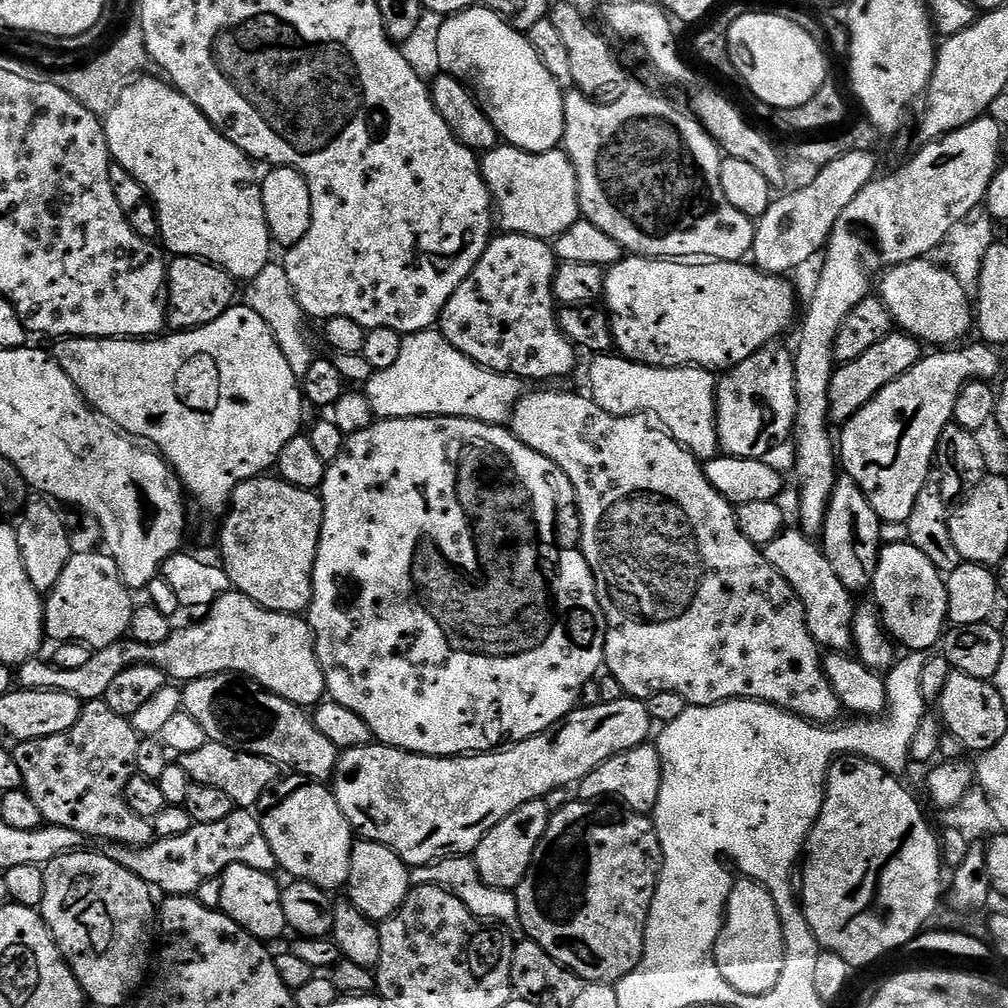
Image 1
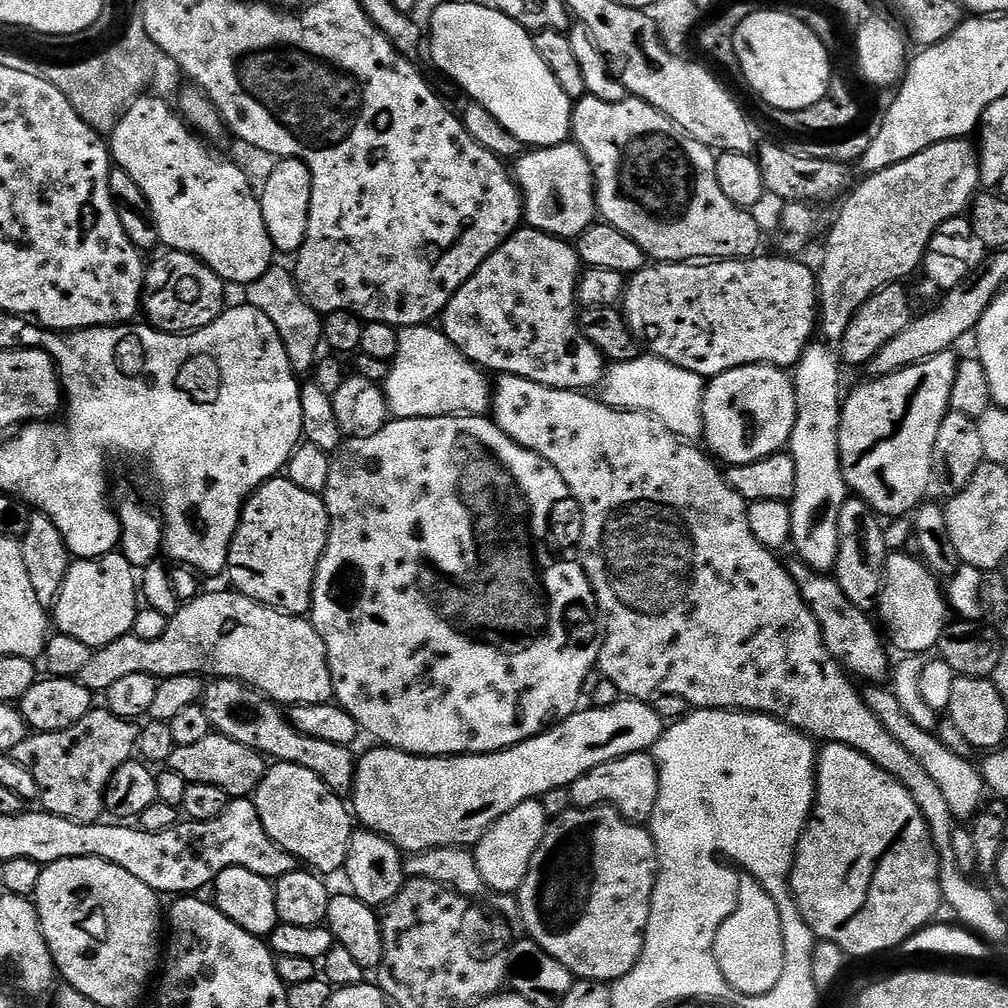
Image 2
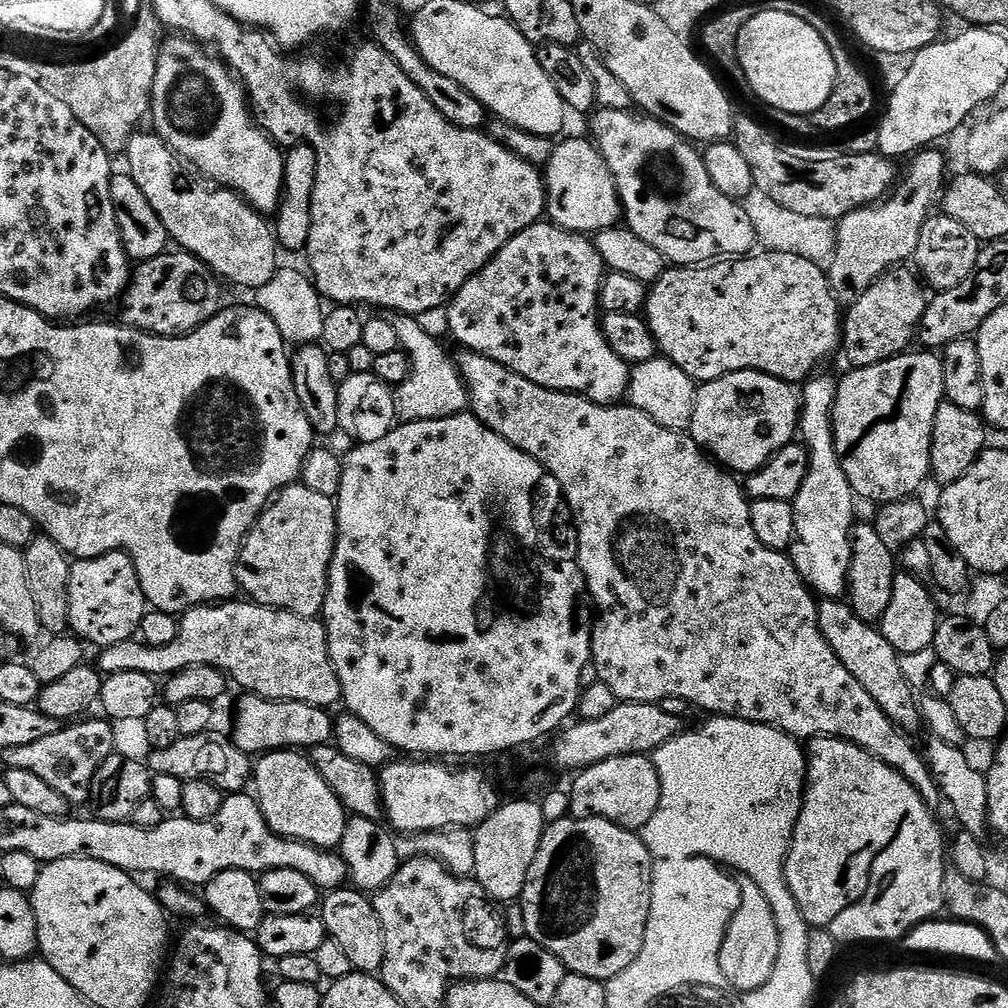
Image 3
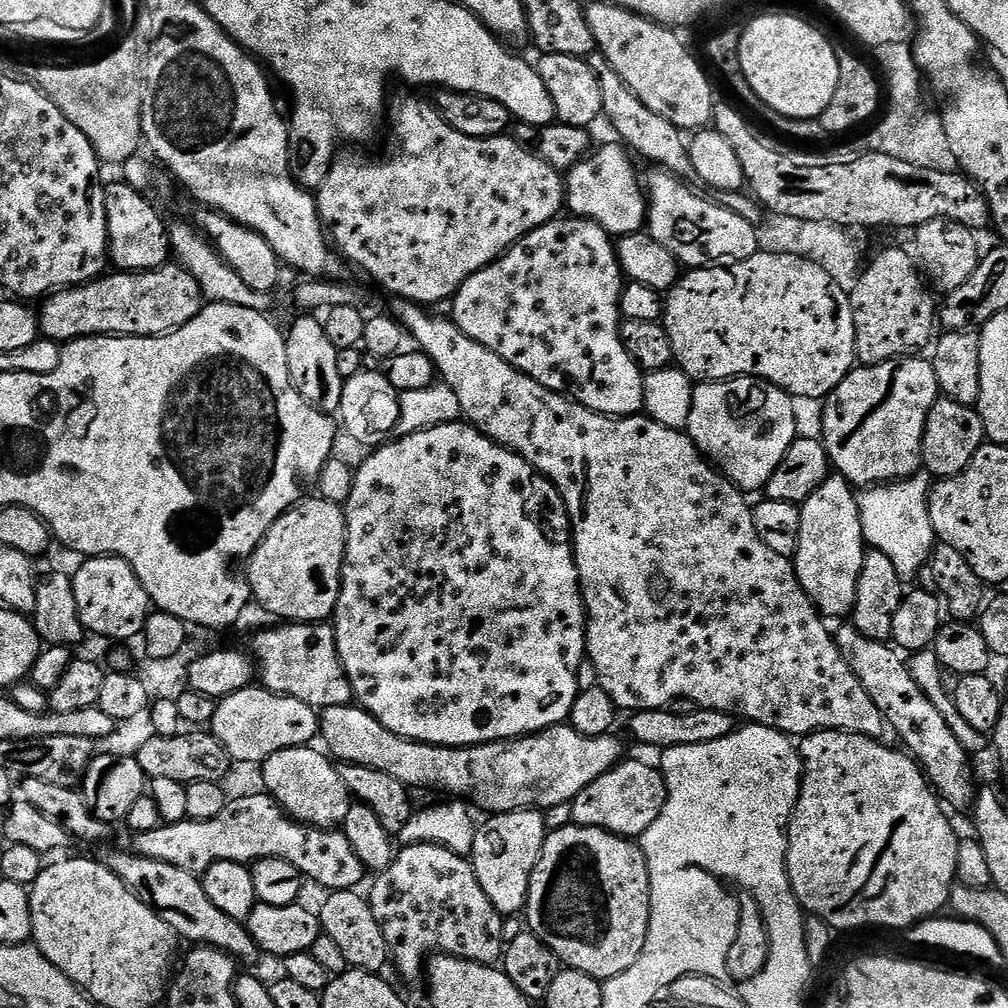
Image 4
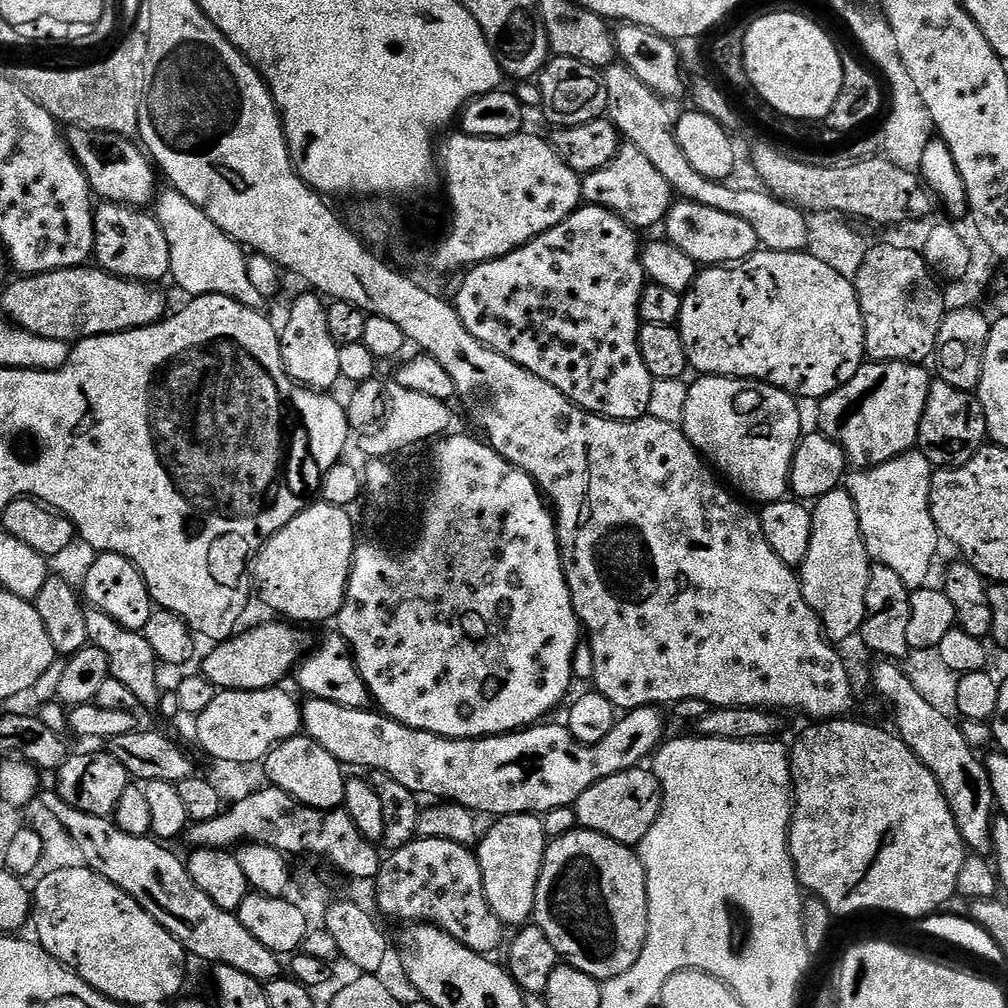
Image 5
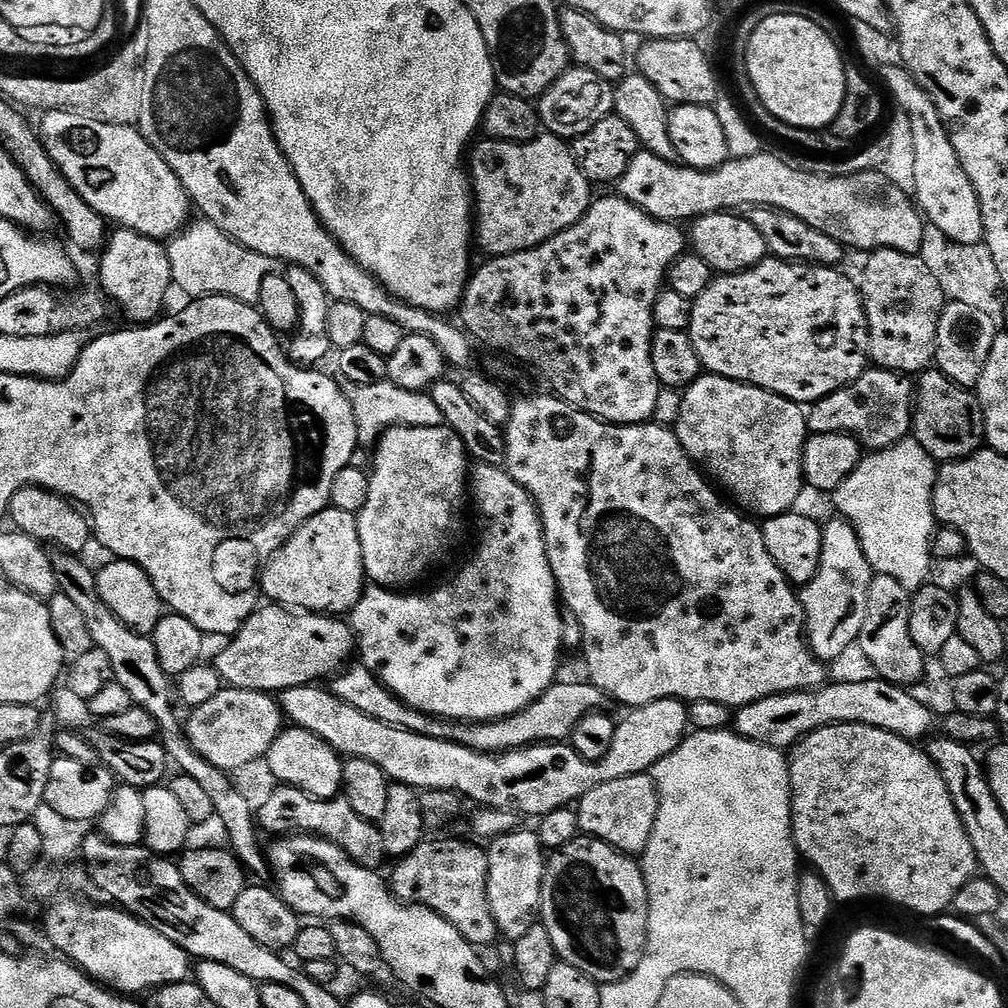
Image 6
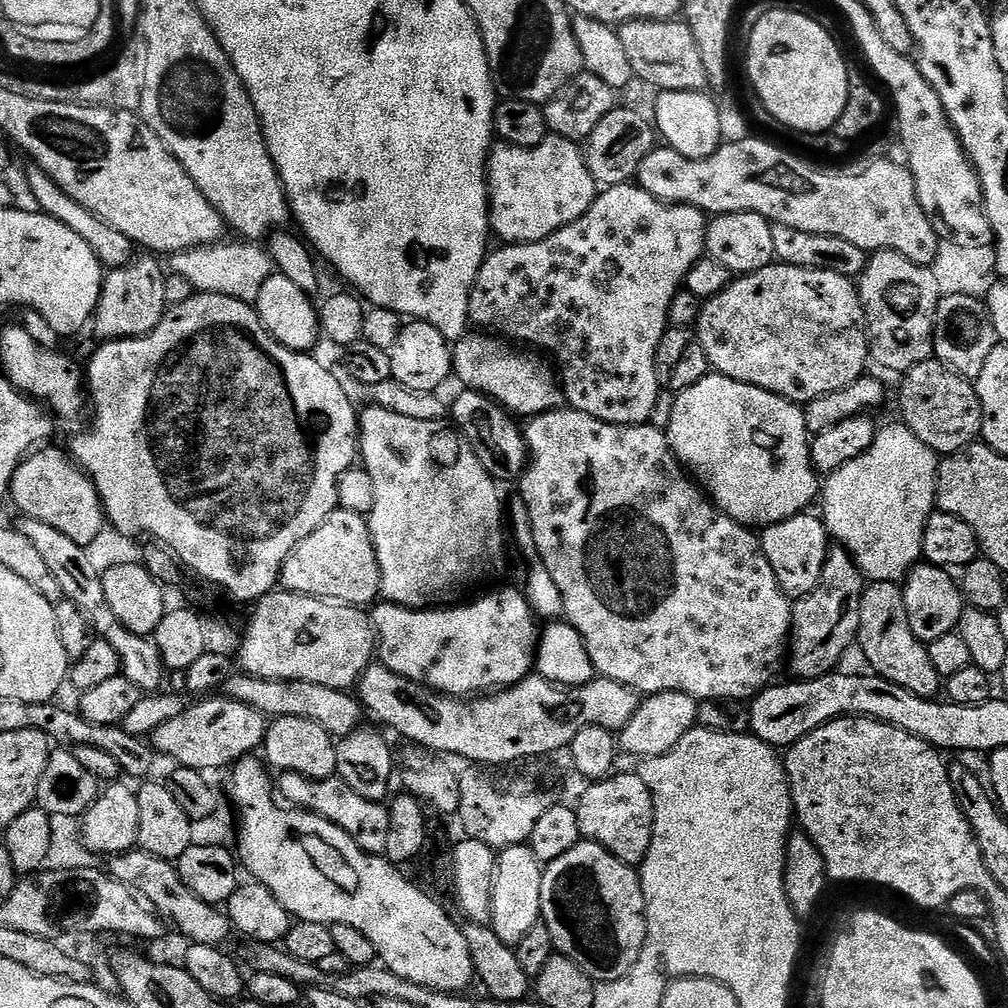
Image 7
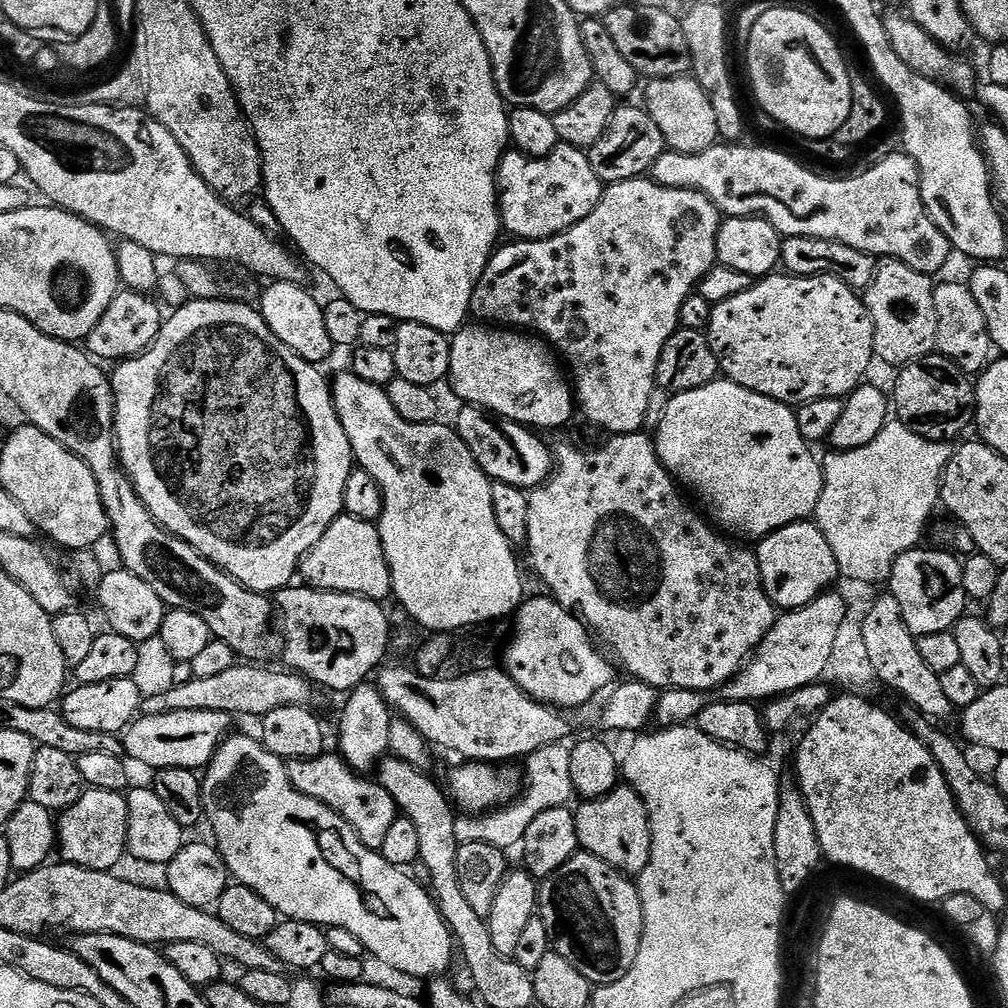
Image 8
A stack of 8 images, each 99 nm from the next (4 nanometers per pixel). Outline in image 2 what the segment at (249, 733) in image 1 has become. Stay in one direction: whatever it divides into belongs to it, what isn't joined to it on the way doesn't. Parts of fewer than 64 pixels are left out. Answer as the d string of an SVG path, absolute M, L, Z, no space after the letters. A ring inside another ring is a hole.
M216 678L205 687L202 703L206 718L210 718L213 729L219 735L230 738L234 742L242 742L242 746L250 746L265 758L282 764L306 766L313 774L318 774L322 782L336 796L347 797L352 790L356 777L357 757L352 757L353 749L347 744L322 742L322 738L310 738L293 726L291 719L282 713L281 705L268 699L262 692L243 684L241 680Z

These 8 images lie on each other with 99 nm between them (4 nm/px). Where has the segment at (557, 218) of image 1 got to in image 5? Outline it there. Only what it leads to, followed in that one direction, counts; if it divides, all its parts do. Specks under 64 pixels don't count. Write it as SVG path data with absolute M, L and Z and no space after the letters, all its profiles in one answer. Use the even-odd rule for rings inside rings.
M621 143L618 154L610 166L602 166L602 170L594 170L583 177L584 200L599 208L610 210L620 216L634 229L652 228L655 224L665 223L668 211L674 203L674 193L670 182L658 174L658 170L646 159L646 154L638 150L638 146Z

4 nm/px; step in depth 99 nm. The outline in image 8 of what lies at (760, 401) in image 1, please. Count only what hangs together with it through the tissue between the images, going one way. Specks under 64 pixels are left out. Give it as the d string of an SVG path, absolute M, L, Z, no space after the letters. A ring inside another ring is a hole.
M718 378L713 384L707 384L698 390L677 392L668 401L666 414L662 414L662 422L660 423L660 427L655 429L654 439L656 442L656 455L659 456L661 462L664 463L668 473L679 481L685 489L693 488L693 490L696 491L697 498L704 503L705 509L703 508L703 511L707 513L729 537L739 538L744 542L752 542L748 540L759 542L763 540L765 536L769 536L771 532L777 532L791 524L807 521L816 511L818 498L822 494L822 486L824 485L824 470L821 461L818 459L818 456L816 460L815 454L808 449L811 448L809 441L802 438L802 430L798 430L795 411L793 411L789 405L778 402L774 398L763 396L757 392L751 392L748 388L743 388L741 384L735 384L733 380L727 378Z

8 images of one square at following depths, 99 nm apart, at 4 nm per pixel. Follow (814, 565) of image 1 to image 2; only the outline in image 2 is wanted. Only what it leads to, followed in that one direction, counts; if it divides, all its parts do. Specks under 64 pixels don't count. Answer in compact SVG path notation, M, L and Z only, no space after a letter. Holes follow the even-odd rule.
M792 558L792 561L787 561L786 564L790 578L794 578L794 582L798 586L798 590L802 594L802 598L810 606L810 610L814 614L814 618L818 622L818 626L822 630L822 638L828 653L840 663L840 667L845 672L851 674L853 677L868 680L864 682L884 682L890 676L890 664L888 668L888 652L886 647L885 637L882 635L881 629L874 623L865 609L854 606L854 602L850 602L850 598L846 598L846 594L842 594L842 586L831 575L815 572L813 568L809 568L803 560L799 558Z

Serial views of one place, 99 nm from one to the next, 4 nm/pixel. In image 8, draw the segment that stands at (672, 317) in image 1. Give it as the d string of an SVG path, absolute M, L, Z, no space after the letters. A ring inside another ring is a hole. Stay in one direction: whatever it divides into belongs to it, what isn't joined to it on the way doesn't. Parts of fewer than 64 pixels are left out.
M769 274L757 279L750 290L746 290L742 294L734 294L734 298L730 298L726 302L713 307L706 335L712 342L712 349L720 363L721 373L727 379L733 380L735 384L741 384L743 388L748 388L751 392L769 396L789 406L799 406L811 400L821 400L822 398L834 398L838 400L851 396L860 387L865 377L867 377L864 375L867 374L868 367L874 364L874 353L876 351L876 347L874 346L876 331L874 330L874 322L868 313L868 307L858 295L857 289L852 288L846 282L842 282L833 276Z

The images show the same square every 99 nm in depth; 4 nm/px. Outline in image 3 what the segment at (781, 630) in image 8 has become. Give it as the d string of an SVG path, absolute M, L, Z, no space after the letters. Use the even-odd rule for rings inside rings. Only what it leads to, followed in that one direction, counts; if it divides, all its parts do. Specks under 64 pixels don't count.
M816 374L803 385L802 407L798 421L798 432L802 443L808 450L809 470L804 485L794 501L794 518L796 519L796 543L790 549L792 565L798 570L805 584L817 597L825 600L840 600L848 591L848 575L852 570L852 529L857 523L856 504L858 497L852 491L850 482L842 470L838 450L834 442L832 425L832 407L836 397L837 377Z

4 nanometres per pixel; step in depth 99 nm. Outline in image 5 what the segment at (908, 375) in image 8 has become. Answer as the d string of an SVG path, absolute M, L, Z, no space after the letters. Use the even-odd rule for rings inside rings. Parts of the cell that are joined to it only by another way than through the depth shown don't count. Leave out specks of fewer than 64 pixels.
M936 378L928 385L926 406L916 439L918 450L933 467L956 467L970 462L988 440L986 414L980 405L979 395L958 390L950 382Z

